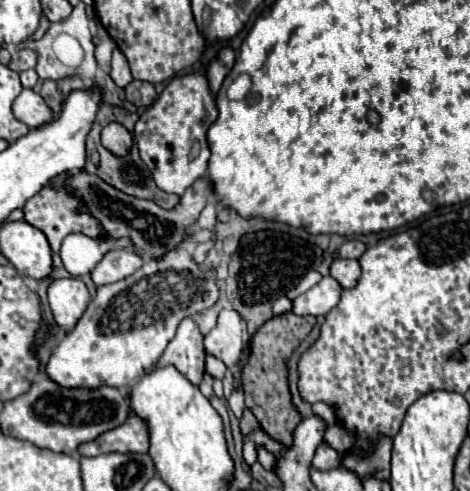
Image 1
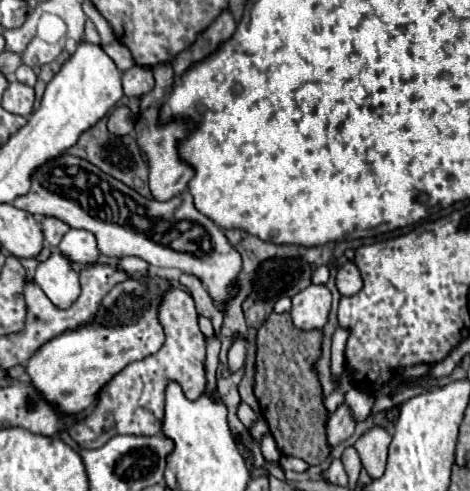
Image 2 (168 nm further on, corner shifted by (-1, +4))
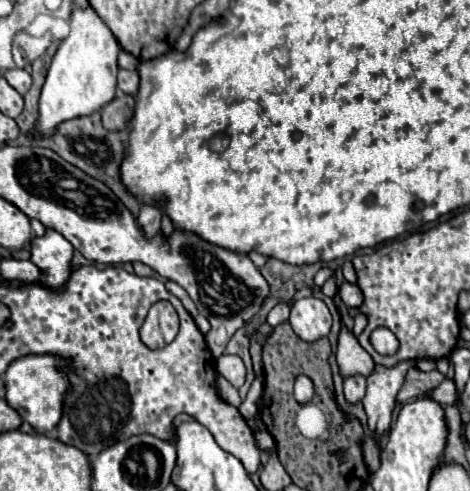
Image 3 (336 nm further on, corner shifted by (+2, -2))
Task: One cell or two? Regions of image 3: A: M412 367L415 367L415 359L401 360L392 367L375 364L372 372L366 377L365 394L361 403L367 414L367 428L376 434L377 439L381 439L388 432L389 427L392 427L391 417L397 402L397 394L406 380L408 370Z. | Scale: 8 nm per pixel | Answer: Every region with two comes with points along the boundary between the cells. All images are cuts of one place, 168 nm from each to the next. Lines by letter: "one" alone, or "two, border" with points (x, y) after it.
A: one

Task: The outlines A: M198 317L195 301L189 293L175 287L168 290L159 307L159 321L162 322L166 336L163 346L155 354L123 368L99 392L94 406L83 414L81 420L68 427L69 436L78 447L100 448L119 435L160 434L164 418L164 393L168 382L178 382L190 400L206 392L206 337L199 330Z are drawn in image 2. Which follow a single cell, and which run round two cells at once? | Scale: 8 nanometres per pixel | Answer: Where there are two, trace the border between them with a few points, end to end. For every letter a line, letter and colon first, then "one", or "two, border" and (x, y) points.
A: one

